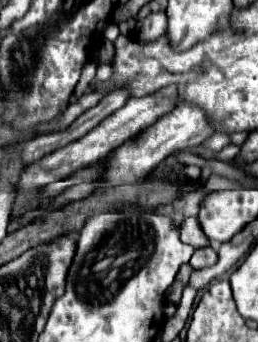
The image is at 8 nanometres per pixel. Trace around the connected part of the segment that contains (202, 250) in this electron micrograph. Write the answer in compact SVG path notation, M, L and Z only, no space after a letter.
M209 245L209 247L199 247L199 249L195 249L195 253L193 253L193 257L191 257L191 267L193 269L201 269L201 267L205 267L205 265L213 265L217 261L217 253L215 253L215 249Z

